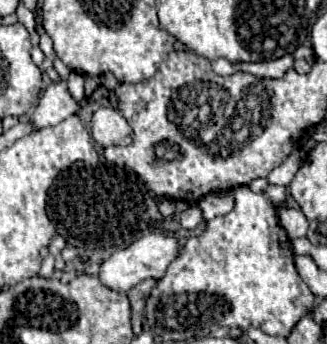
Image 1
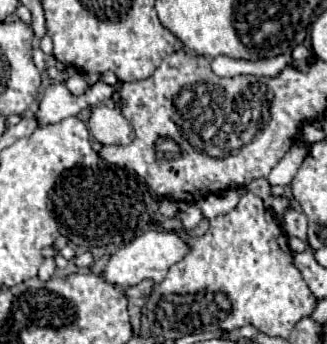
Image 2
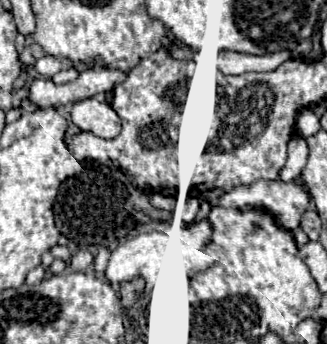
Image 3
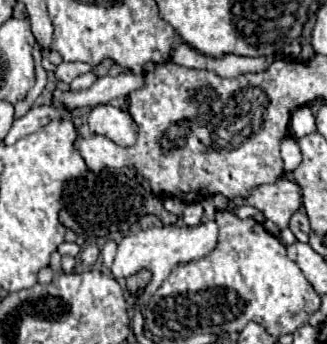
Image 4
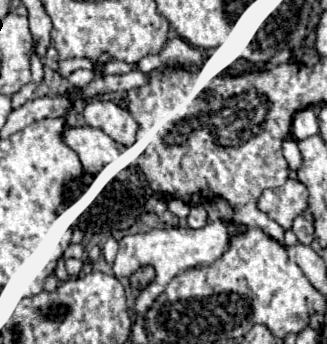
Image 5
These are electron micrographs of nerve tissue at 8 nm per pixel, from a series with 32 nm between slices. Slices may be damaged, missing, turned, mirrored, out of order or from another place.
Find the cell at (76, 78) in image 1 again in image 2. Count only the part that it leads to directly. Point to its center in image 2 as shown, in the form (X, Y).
(76, 84)

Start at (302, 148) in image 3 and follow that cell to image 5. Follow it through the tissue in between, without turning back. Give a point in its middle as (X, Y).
(291, 151)

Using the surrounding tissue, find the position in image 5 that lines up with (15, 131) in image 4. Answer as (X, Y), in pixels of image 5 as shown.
(9, 125)

